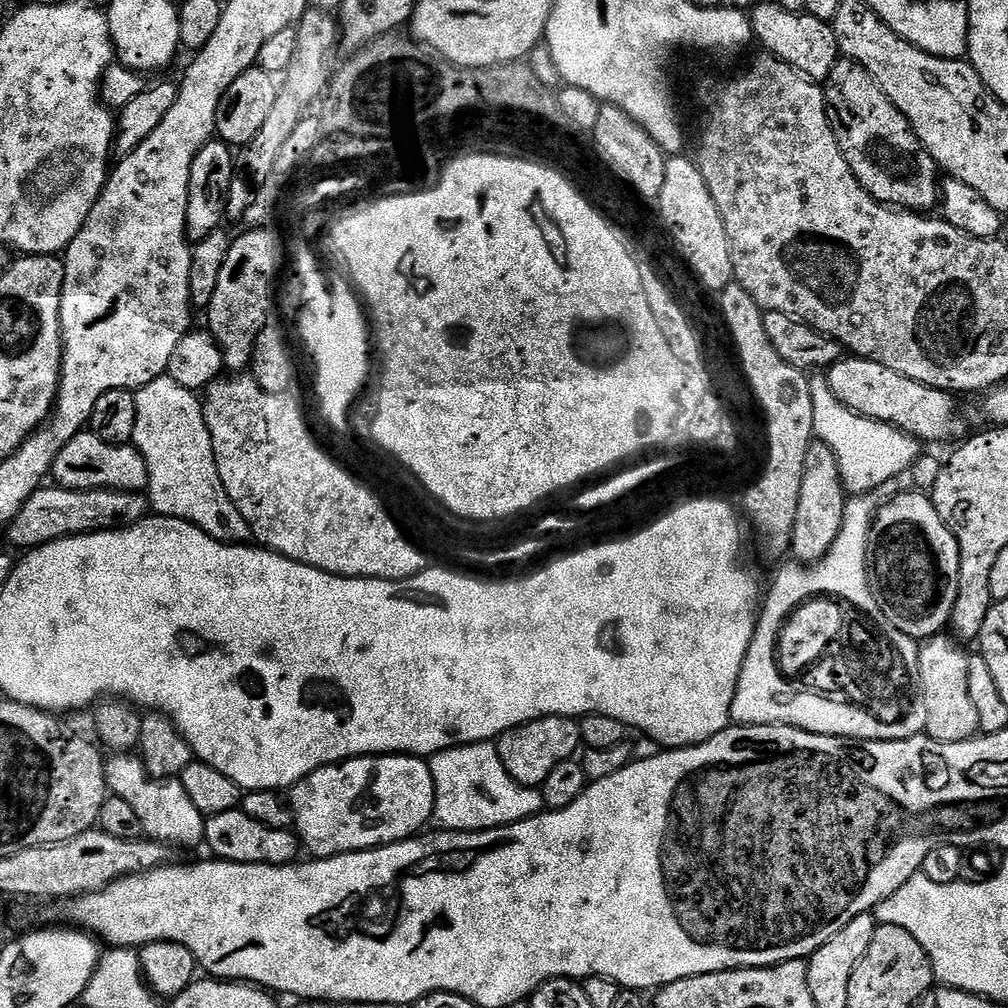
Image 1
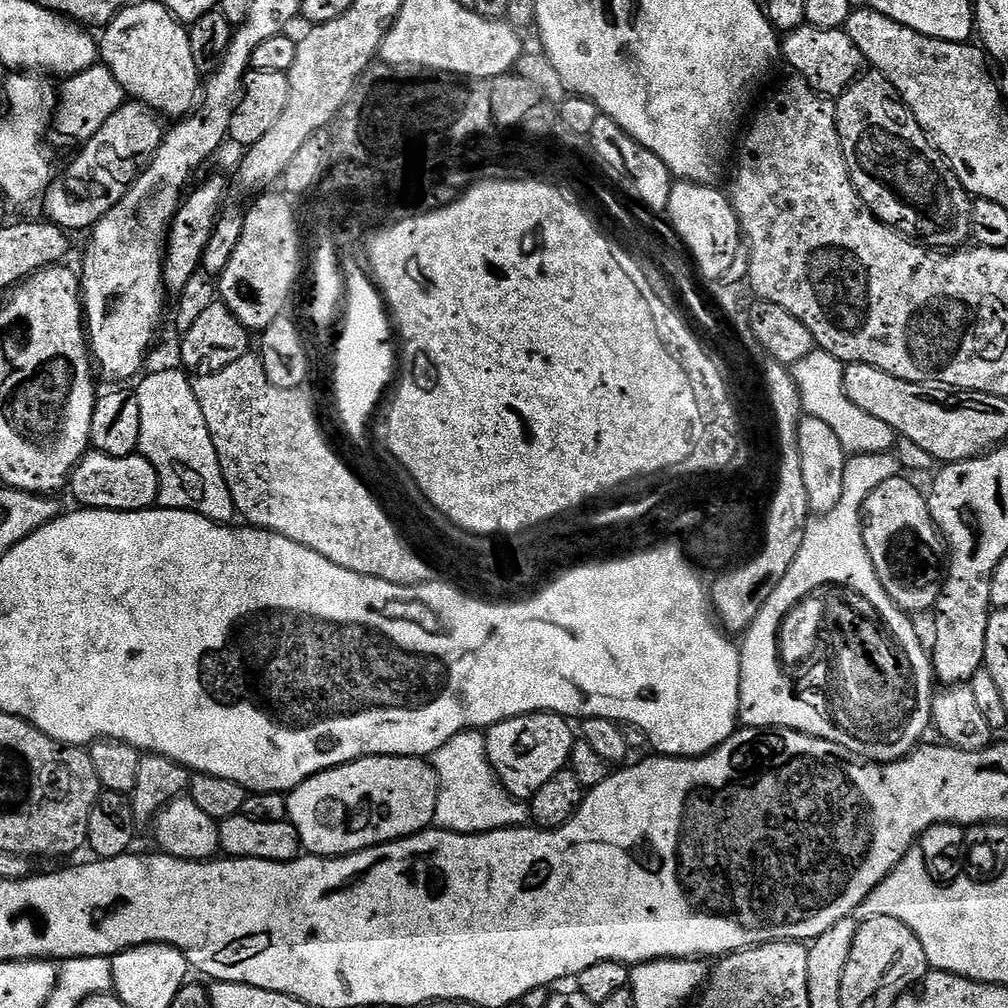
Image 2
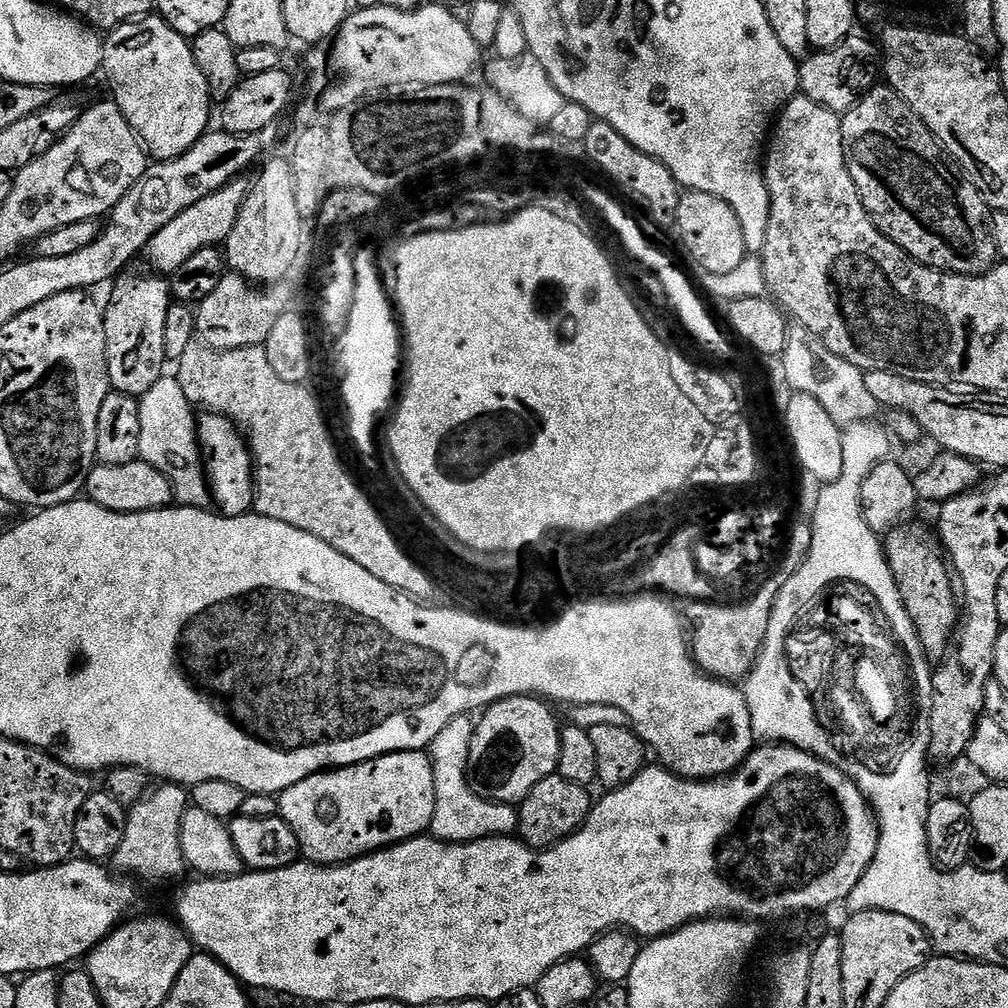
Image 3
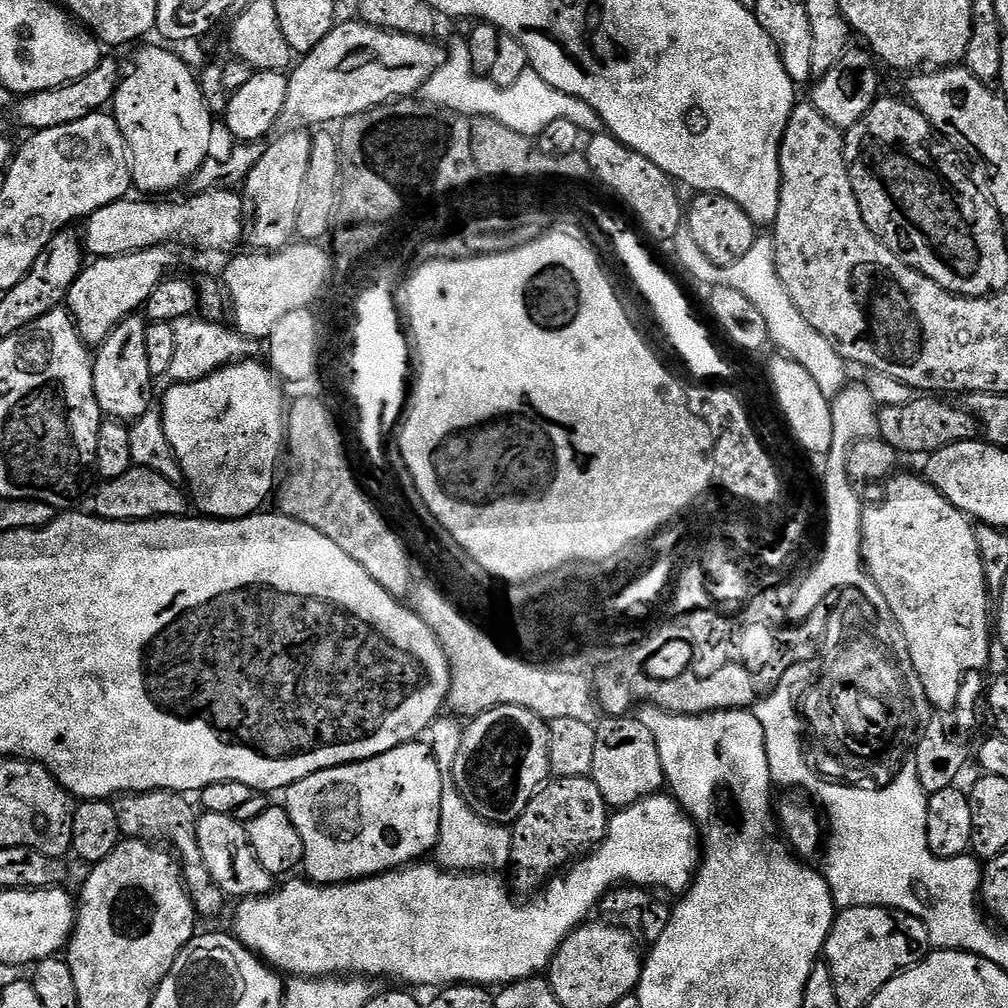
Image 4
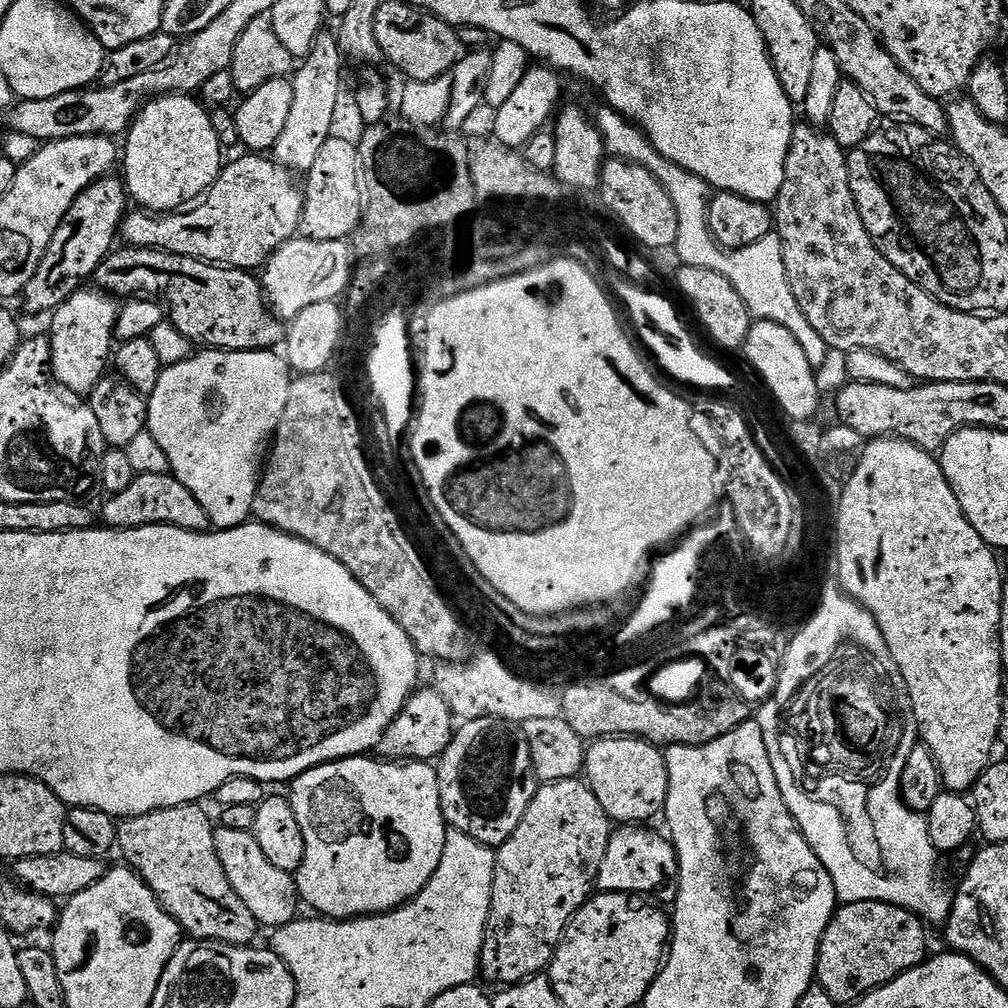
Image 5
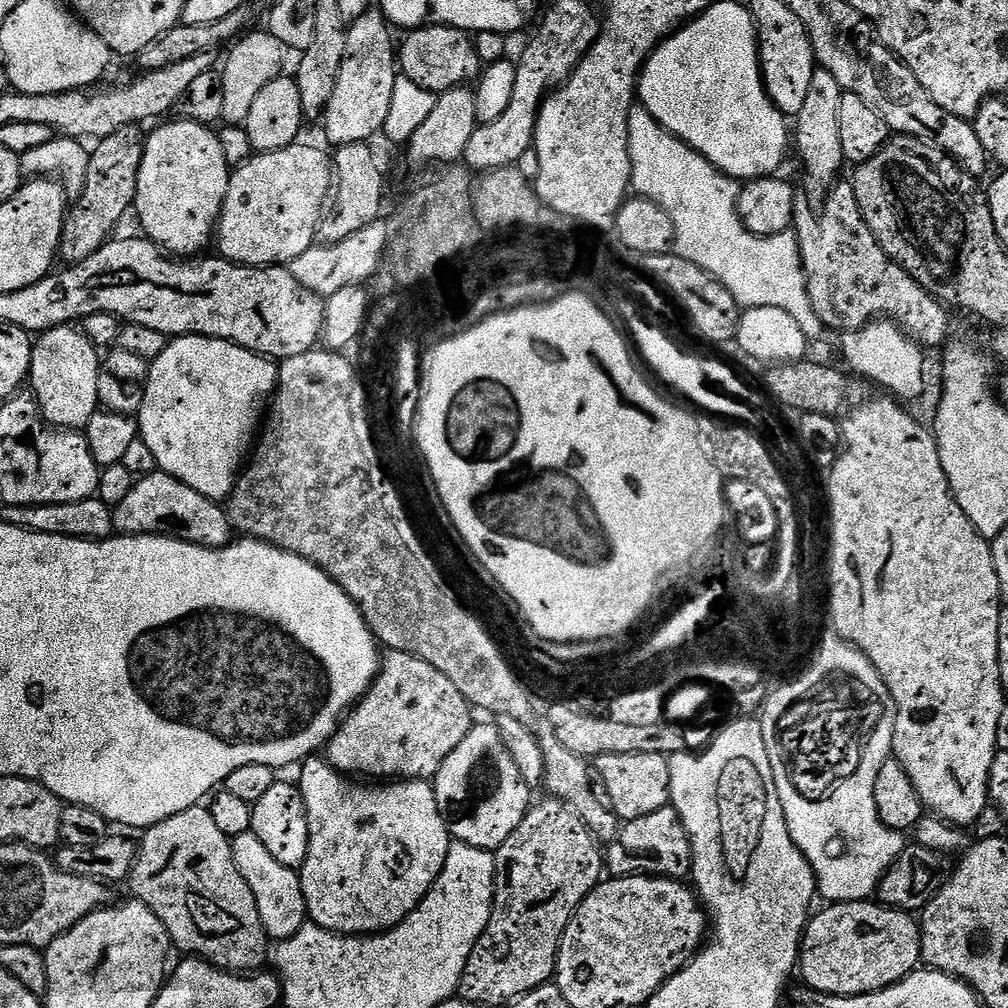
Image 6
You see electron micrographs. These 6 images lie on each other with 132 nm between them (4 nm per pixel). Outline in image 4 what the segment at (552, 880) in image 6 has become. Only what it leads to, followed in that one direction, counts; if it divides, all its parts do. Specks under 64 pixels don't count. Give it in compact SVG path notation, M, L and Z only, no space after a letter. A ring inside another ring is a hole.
M561 776L545 783L536 791L534 798L530 798L526 810L522 810L515 824L511 825L510 868L516 871L517 886L525 888L528 894L535 893L565 866L591 852L608 832L609 819L608 803L589 777Z

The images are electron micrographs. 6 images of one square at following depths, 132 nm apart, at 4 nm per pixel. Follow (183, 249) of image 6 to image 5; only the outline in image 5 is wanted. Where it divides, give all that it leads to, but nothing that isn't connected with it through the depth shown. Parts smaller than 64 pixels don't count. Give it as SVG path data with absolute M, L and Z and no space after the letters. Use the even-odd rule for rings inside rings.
M169 94L149 99L140 109L126 133L128 141L122 144L122 179L125 189L141 209L149 212L170 212L180 210L189 202L195 202L218 178L222 167L222 149L209 109L199 99L188 94Z

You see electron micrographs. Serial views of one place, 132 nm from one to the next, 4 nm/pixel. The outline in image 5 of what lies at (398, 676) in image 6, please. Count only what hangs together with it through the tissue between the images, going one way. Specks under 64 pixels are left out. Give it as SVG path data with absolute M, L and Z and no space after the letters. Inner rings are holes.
M432 686L412 693L403 710L378 741L379 755L396 762L432 762L441 756L454 735L454 717L450 706Z

